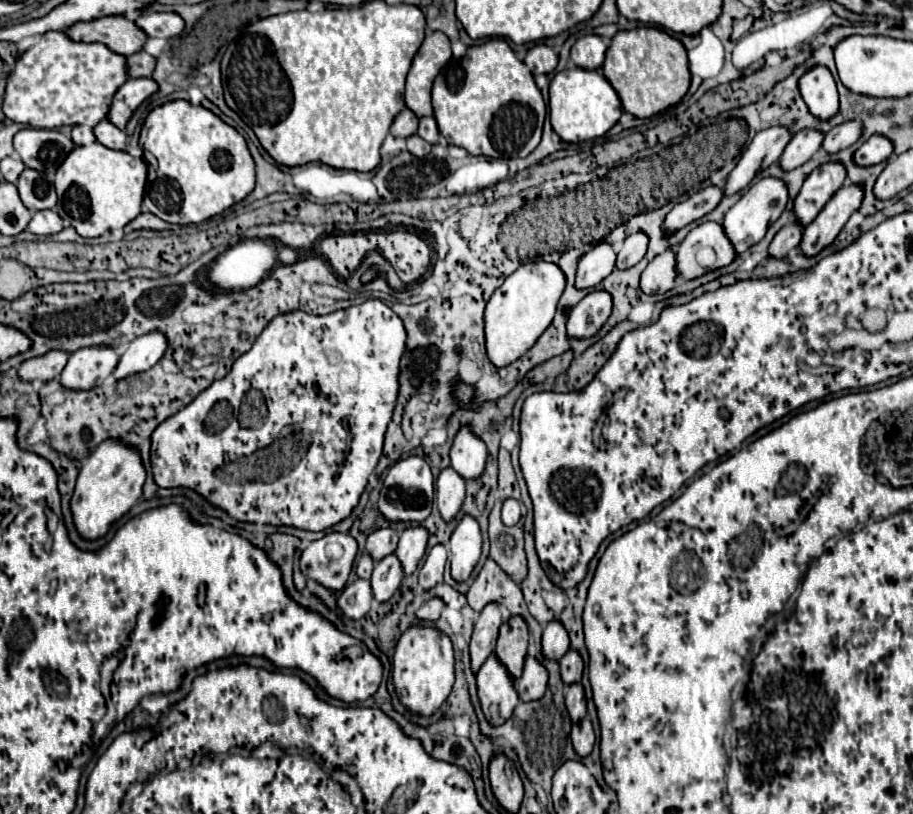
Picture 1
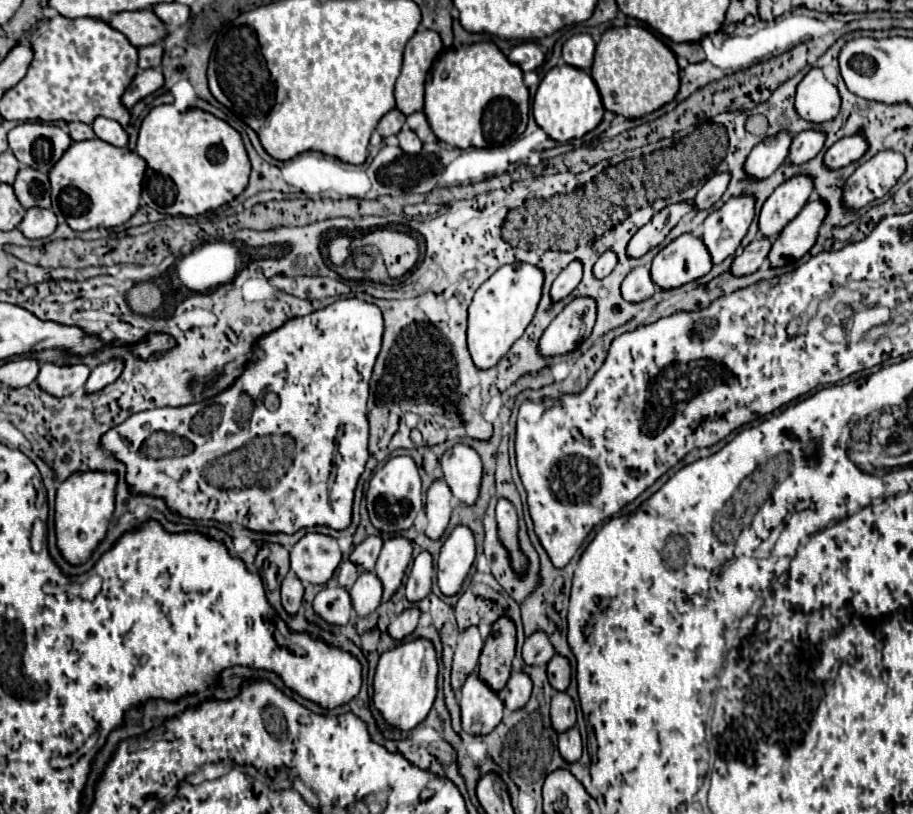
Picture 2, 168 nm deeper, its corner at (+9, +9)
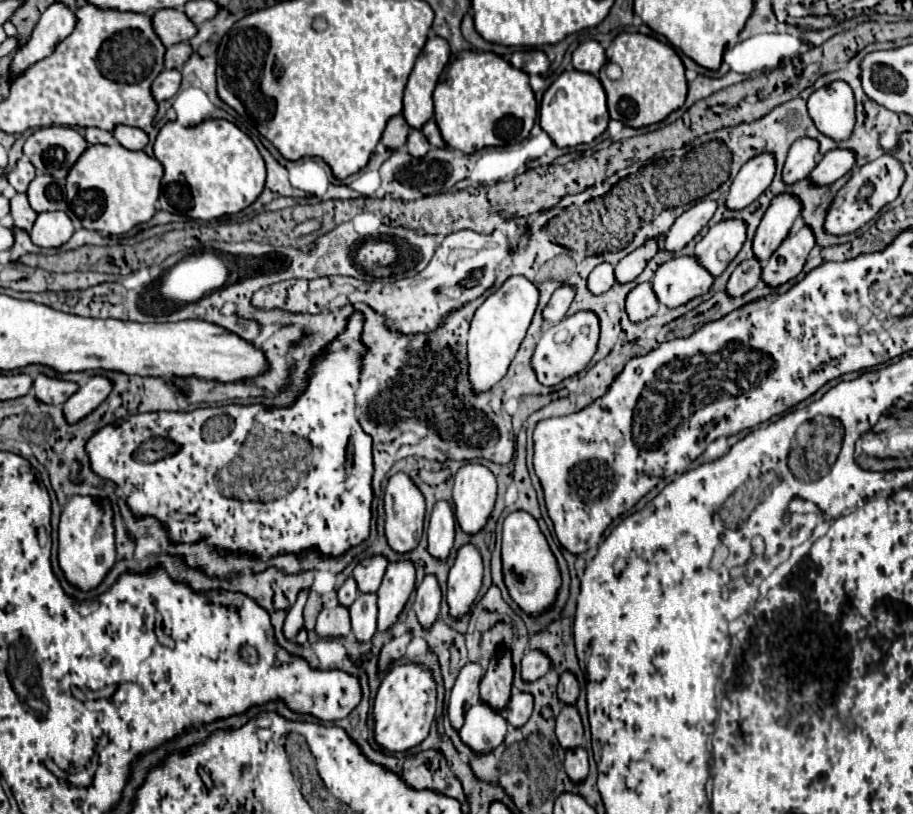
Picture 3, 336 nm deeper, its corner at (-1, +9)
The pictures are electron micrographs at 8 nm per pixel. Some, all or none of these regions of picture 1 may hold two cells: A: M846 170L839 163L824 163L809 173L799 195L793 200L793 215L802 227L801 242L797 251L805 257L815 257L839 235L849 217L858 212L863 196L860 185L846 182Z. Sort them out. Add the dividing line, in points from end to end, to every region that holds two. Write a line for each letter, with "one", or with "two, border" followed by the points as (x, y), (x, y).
A: two, border (846, 183), (828, 199), (820, 211), (802, 228)

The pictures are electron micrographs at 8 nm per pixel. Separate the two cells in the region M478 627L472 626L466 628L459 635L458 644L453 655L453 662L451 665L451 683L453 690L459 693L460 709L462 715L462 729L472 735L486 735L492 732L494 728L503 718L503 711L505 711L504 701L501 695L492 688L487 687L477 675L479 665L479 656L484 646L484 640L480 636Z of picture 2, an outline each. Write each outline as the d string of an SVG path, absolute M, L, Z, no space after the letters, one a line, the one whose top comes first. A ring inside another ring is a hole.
M472 626L459 635L451 665L451 683L454 691L458 692L467 676L478 669L479 656L485 642L478 630L478 627Z
M477 671L467 676L459 688L462 729L472 735L492 732L503 718L505 711L501 695L487 687Z

